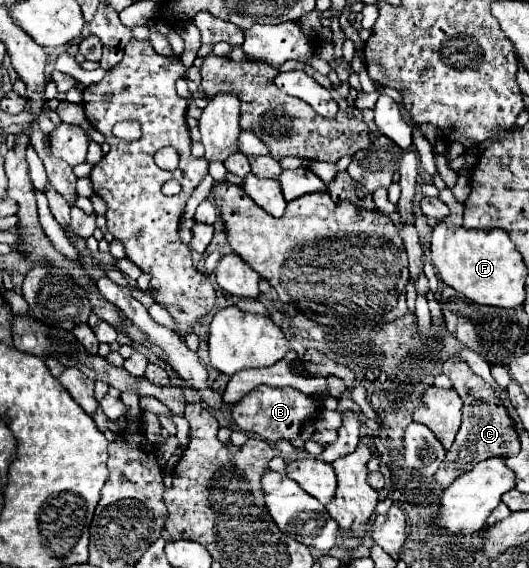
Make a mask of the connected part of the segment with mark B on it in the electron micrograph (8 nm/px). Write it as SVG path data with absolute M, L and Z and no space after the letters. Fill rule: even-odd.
M260 385L256 389L252 389L248 395L244 395L234 407L232 407L232 415L234 421L238 423L238 427L242 431L254 431L256 435L264 437L266 441L276 441L280 437L284 439L294 439L300 433L302 423L316 419L318 415L318 407L316 401L310 395L304 395L292 387L268 387L268 385Z

